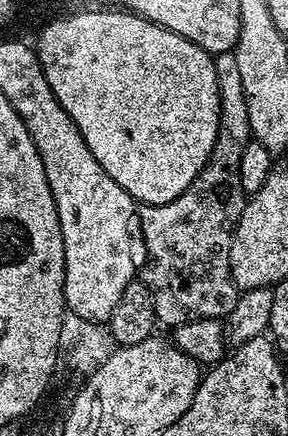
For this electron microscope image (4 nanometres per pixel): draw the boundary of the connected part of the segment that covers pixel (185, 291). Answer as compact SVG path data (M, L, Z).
M235 50L223 51L214 56L214 73L218 77L218 97L220 98L220 112L218 113L218 133L214 137L214 149L208 158L208 164L200 170L198 177L186 190L174 197L174 201L166 201L166 205L154 205L153 207L144 205L138 211L138 235L144 238L144 251L148 254L148 260L142 263L142 282L148 286L152 294L152 304L157 320L166 325L165 328L180 327L183 323L198 321L199 319L219 319L223 320L234 309L238 298L238 288L236 282L232 279L232 270L230 269L230 245L232 244L232 235L236 232L238 221L244 212L246 196L242 189L242 177L238 177L238 168L242 162L242 152L246 150L246 145L253 142L252 130L250 129L250 109L248 108L248 98L246 89L242 89L242 73L238 70L238 57Z

